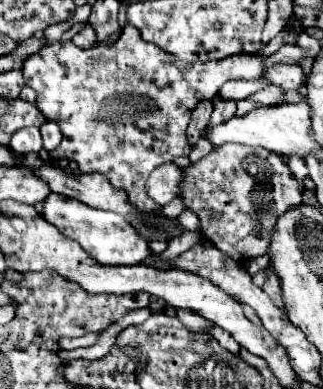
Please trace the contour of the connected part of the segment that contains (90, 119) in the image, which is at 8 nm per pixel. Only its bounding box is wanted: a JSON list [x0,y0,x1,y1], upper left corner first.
[23,23,301,213]

